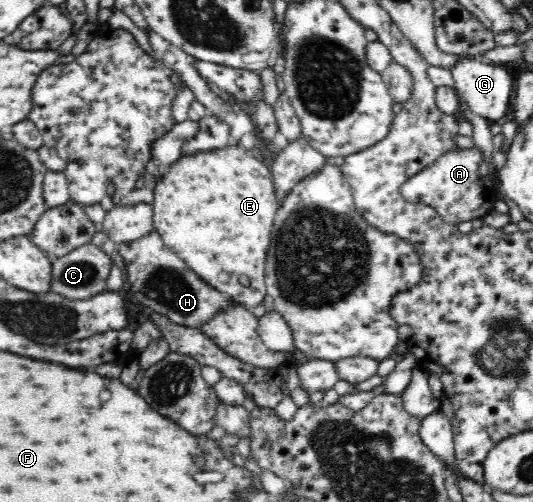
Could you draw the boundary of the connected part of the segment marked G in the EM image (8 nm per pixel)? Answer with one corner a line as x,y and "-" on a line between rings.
462,56
451,69
451,74
455,83
455,89
459,92
459,97
465,101
469,109
493,122
502,122
506,119
506,113
510,109
510,93
514,91
514,83
510,73
498,63
489,64

